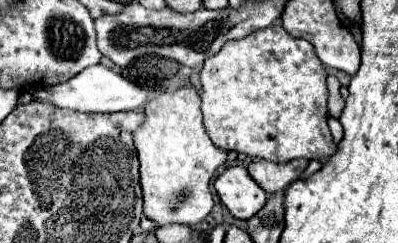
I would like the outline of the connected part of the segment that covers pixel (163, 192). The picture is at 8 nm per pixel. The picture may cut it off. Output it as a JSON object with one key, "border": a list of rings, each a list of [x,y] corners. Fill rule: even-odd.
{"border":[[[194,85],[156,95],[144,107],[146,119],[134,131],[134,147],[140,161],[140,185],[144,193],[144,215],[156,225],[196,225],[210,213],[214,201],[210,179],[224,165],[226,151],[216,147],[202,123],[200,95]]]}

